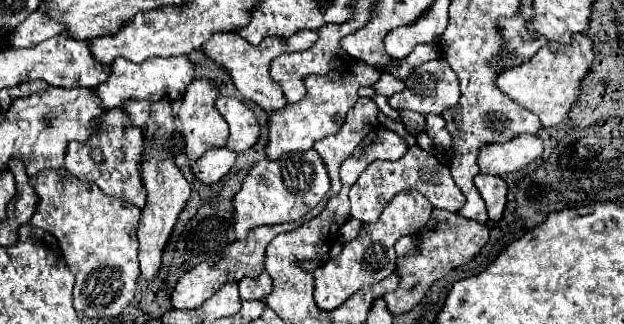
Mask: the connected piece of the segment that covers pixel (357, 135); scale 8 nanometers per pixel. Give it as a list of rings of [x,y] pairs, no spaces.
[[[359,98],[351,112],[347,112],[343,128],[335,136],[325,136],[313,144],[313,150],[323,160],[329,180],[331,180],[331,196],[337,196],[341,190],[339,182],[339,166],[341,162],[355,150],[359,140],[363,140],[373,128],[379,126],[379,106],[373,98]]]

